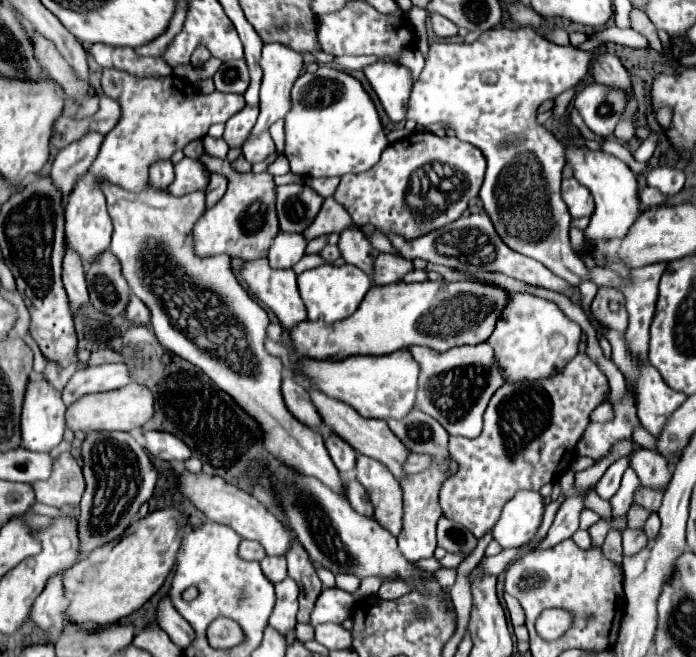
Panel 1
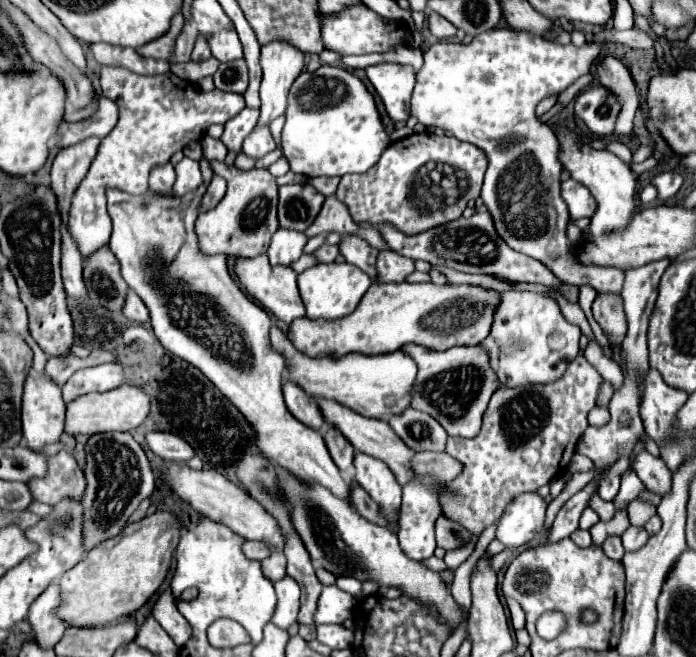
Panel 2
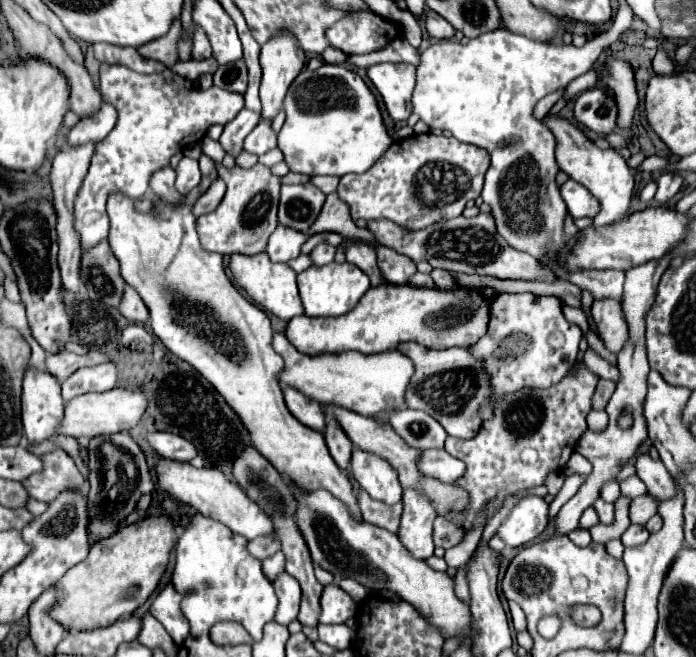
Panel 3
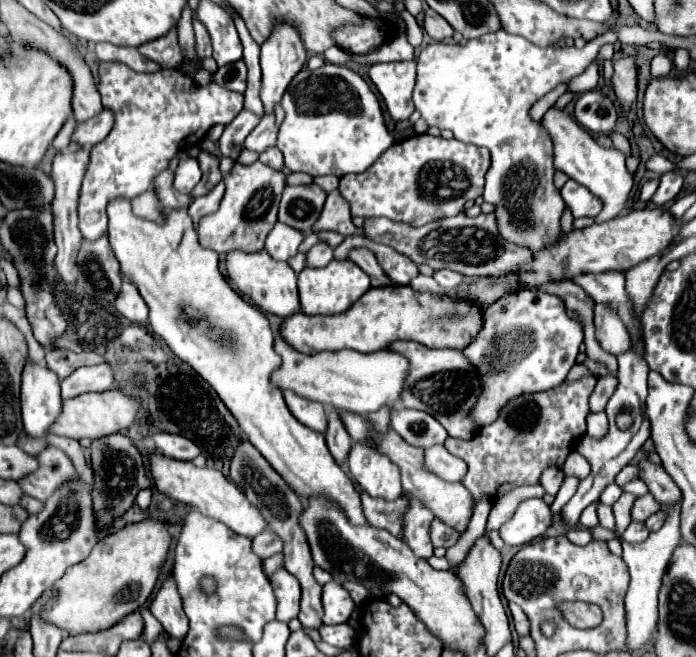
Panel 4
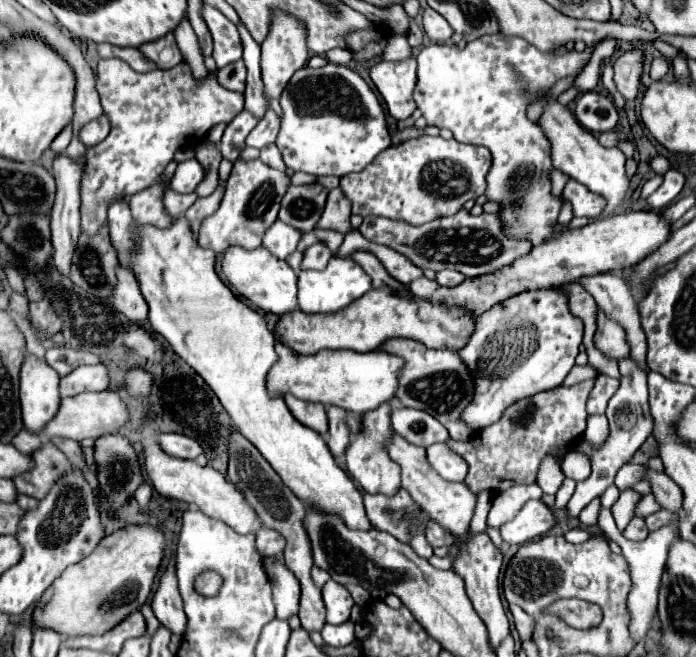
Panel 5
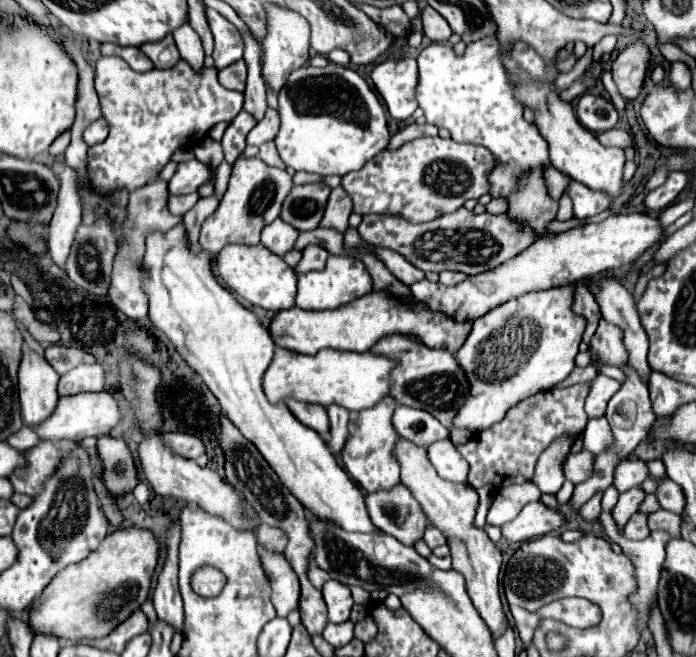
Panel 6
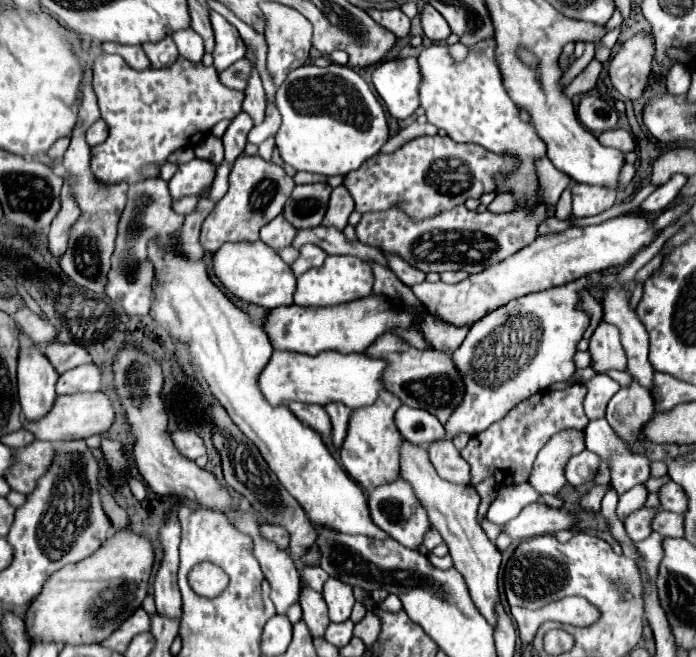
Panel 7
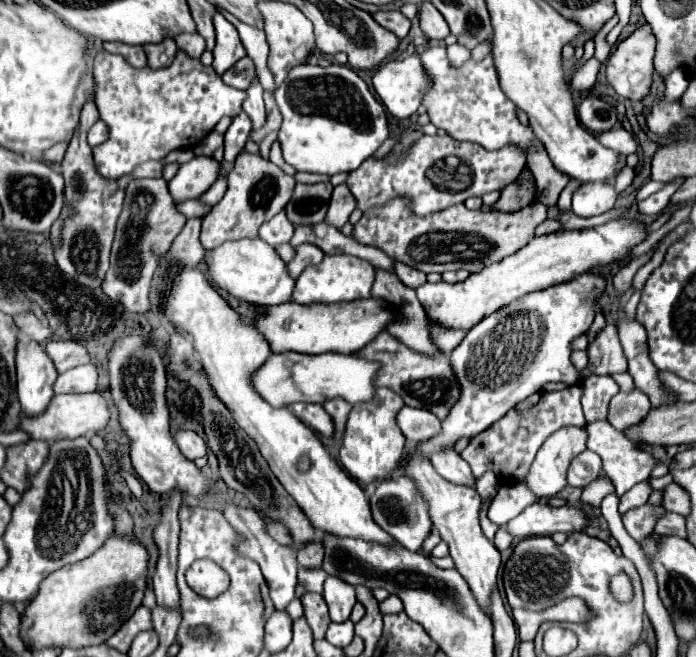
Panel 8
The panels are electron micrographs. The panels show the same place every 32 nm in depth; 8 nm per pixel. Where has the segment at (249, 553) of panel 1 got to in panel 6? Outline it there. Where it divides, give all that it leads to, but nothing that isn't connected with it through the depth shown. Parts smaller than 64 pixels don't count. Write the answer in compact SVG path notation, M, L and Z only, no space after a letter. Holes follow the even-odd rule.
M260 524L256 536L258 536L258 544L272 550L272 552L284 552L286 542L288 542L288 538L286 538L286 534L282 530L266 526L266 524Z

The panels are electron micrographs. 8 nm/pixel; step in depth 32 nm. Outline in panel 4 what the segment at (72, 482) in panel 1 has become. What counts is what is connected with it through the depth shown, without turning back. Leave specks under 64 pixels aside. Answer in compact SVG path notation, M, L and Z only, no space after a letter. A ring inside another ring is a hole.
M54 446L46 448L38 456L38 460L40 460L40 468L36 472L32 472L30 476L18 480L18 484L28 496L32 496L40 502L48 500L48 496L52 496L52 492L56 492L56 488L64 486L64 482L80 480L80 474L76 472L72 460Z

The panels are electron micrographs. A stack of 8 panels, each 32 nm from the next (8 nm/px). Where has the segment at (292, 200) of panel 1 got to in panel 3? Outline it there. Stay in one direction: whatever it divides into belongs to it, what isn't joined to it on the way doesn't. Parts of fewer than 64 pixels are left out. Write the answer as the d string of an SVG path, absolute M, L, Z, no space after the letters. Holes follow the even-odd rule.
M310 182L300 186L282 186L278 222L306 234L318 218L324 200L326 196Z

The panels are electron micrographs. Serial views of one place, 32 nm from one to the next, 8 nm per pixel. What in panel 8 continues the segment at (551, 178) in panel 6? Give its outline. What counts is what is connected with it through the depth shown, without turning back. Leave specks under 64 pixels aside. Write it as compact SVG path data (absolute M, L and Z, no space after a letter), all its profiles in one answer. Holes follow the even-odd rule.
M538 152L538 154L530 156L530 160L532 160L534 178L536 178L538 200L546 206L554 206L558 202L560 192L564 190L564 186L568 184L570 178L554 168L554 164L550 162L546 152Z

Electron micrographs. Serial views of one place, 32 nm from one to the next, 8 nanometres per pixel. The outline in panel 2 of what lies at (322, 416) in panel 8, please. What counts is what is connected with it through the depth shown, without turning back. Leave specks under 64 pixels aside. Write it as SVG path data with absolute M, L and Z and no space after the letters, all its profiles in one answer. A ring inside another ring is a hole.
M284 380L282 384L282 392L284 392L284 400L288 410L292 412L294 418L298 418L302 424L318 430L324 424L324 418L318 410L318 406L314 404L312 396L308 396L296 382Z

